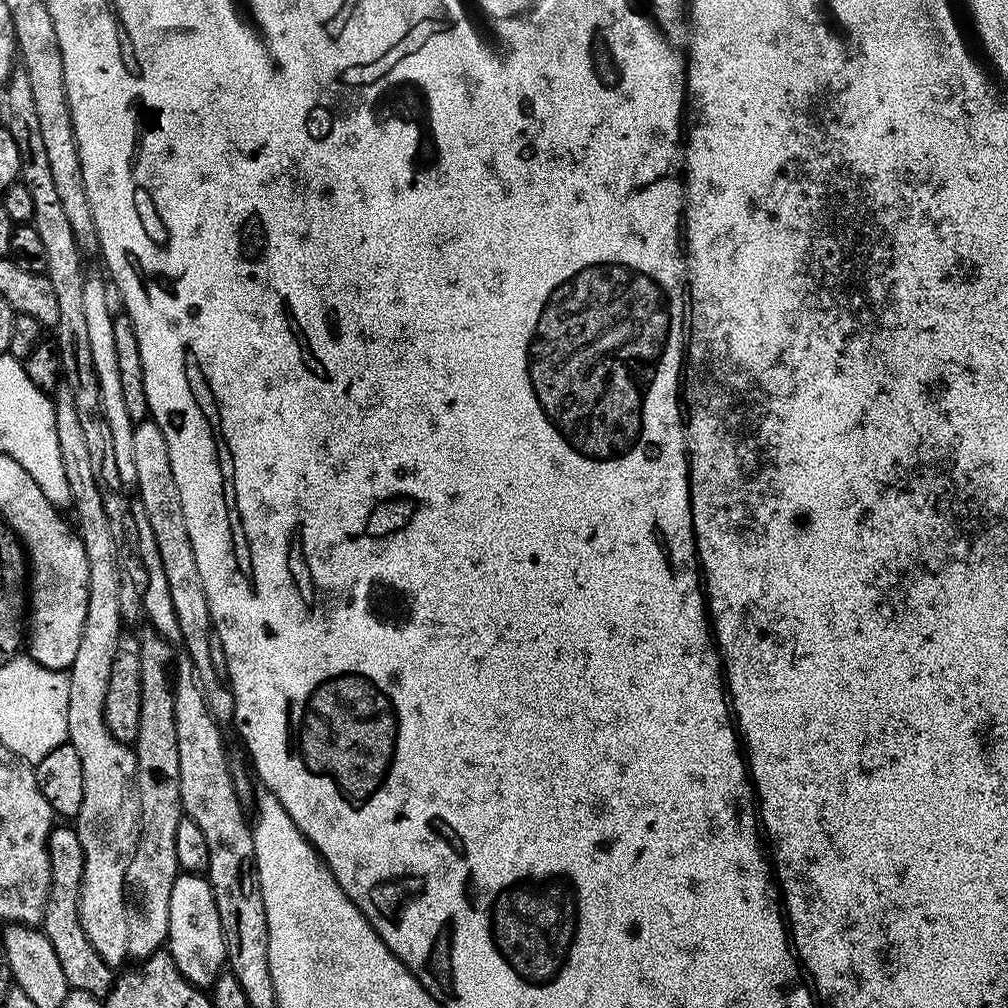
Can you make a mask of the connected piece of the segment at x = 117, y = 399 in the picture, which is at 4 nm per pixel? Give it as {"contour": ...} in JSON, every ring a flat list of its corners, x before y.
{"contour":[[89,275,84,281,84,289,82,290,82,307,86,314,86,327,90,338,90,358,94,360,94,374,98,380,102,410,106,414,106,422,110,422,110,435,114,437,114,458,118,458,120,483,124,486,132,486,136,483,136,475,134,474,134,434,132,433,134,425,130,414,126,414,126,402,122,399,122,378,118,374,118,346,114,343,114,326,112,325,114,313,110,310,110,306,106,306,104,286,105,281,103,279,99,280,98,277]]}

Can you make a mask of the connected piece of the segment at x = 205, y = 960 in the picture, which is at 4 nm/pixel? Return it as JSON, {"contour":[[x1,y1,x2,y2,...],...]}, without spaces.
{"contour":[[177,875,174,890,170,890,170,930,166,948,176,959,178,970,191,984,208,986,221,975,226,964,222,922,218,918,212,887,203,875]]}

